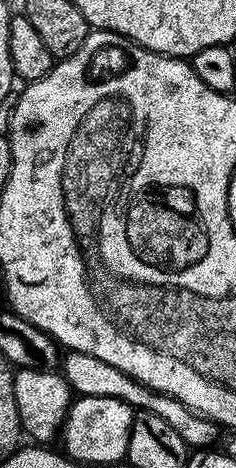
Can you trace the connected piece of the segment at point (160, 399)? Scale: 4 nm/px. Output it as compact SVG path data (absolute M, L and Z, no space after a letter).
M67 351L60 364L60 371L70 383L71 393L78 396L91 396L92 398L116 398L120 402L130 405L135 410L145 410L164 418L180 438L194 450L206 450L211 447L214 440L215 421L207 416L199 416L184 402L172 398L168 394L154 392L148 386L136 382L128 374L116 370L116 366L108 366L108 362L100 362L100 358L92 358L92 354L80 354L79 352Z

